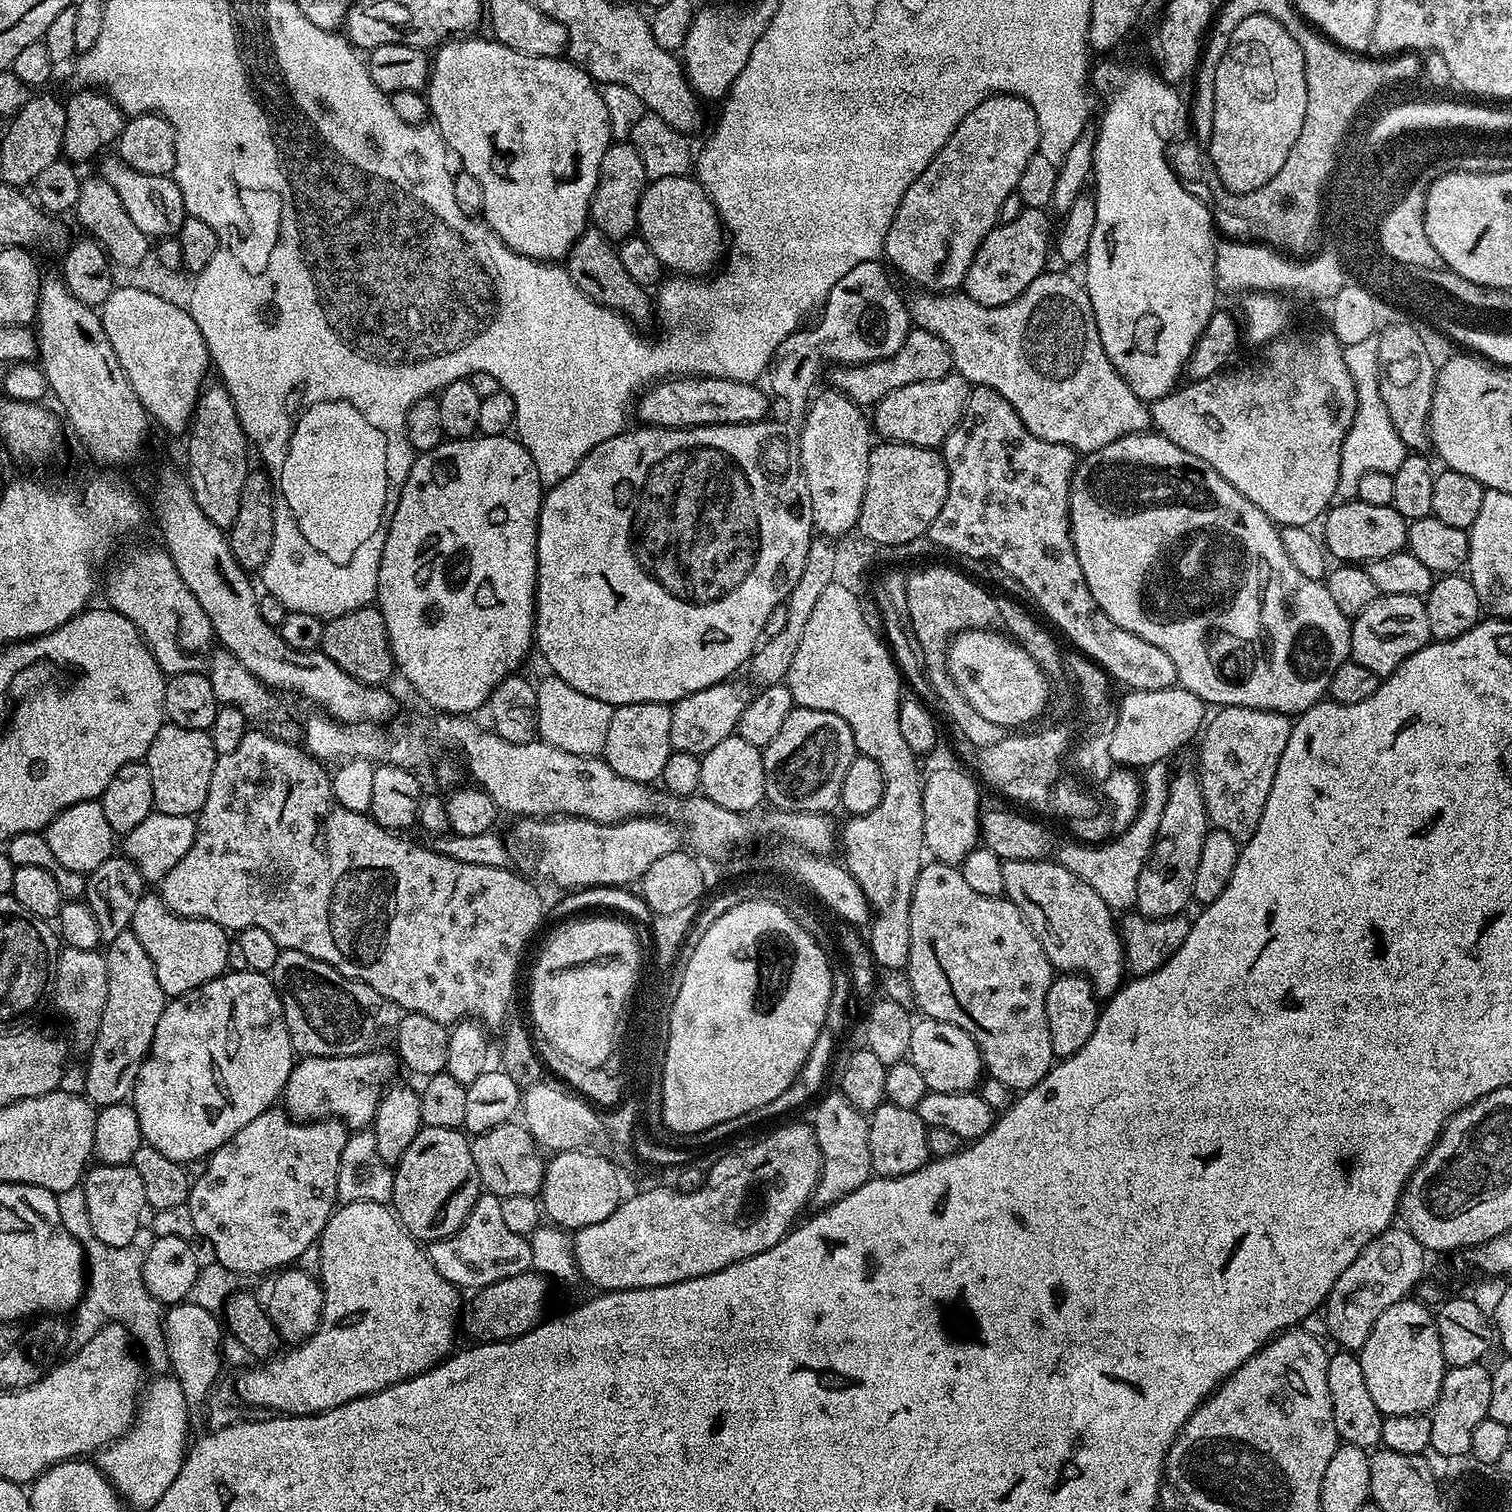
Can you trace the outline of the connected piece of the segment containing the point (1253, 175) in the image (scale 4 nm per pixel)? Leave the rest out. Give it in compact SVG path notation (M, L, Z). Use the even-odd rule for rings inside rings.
M1256 12L1250 18L1242 18L1230 34L1228 47L1216 61L1214 70L1214 90L1210 113L1214 116L1214 130L1206 141L1208 157L1212 160L1214 170L1222 186L1231 192L1249 192L1266 186L1282 165L1294 142L1298 139L1300 120L1304 112L1304 83L1306 83L1306 66L1302 58L1302 46L1278 22L1275 15Z

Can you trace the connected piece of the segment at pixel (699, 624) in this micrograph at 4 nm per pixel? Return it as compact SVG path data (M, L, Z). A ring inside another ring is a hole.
M765 418L753 424L707 424L697 428L653 428L651 426L636 426L636 429L625 430L614 438L594 446L582 462L562 482L543 493L540 501L540 521L536 527L536 619L534 621L534 644L544 655L544 660L549 664L551 675L562 678L574 690L582 690L582 694L590 694L590 698L598 698L602 702L619 706L622 704L667 704L669 706L677 700L686 698L698 690L706 690L715 684L723 684L736 671L747 665L751 655L756 651L764 636L766 618L770 618L770 610L781 607L787 601L790 590L802 576L802 566L806 566L806 554L810 550L810 542L814 539L812 526L812 511L810 510L810 490L806 486L804 471L800 465L800 449L792 444L792 436L784 432L784 425L779 419Z

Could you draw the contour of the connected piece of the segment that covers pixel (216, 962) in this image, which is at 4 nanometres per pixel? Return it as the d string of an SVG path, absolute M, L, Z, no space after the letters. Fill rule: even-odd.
M159 894L141 896L138 906L134 906L134 914L130 931L142 942L146 954L150 954L150 962L154 962L154 974L158 974L158 986L162 986L165 997L181 996L214 978L224 975L228 967L229 933L209 920L199 920L189 916L180 916L171 912Z

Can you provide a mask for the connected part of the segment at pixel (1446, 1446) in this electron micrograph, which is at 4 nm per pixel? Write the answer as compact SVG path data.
M1480 1364L1448 1368L1442 1378L1442 1390L1438 1394L1438 1402L1431 1410L1432 1429L1430 1430L1430 1446L1444 1454L1448 1460L1455 1461L1456 1456L1467 1457L1470 1453L1471 1435L1478 1422L1488 1419L1490 1410L1491 1371Z

